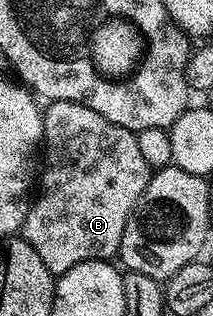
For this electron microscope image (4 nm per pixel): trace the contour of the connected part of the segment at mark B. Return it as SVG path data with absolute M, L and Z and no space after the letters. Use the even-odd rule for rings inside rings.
M52 100L45 105L42 112L42 139L40 148L46 151L46 157L42 160L42 177L37 177L36 192L38 188L38 197L29 201L26 209L26 217L20 229L21 239L26 240L32 246L32 250L36 250L36 254L40 254L40 262L44 262L44 266L48 266L50 275L57 278L65 274L72 266L76 266L80 262L88 262L89 260L108 260L113 261L118 256L118 247L124 238L124 226L128 222L128 218L132 214L132 210L136 206L136 202L140 198L140 194L144 190L144 186L148 186L152 170L148 166L148 162L144 162L144 157L140 155L140 146L136 143L136 135L130 129L124 126L116 126L116 122L108 122L102 115L90 107L86 107L80 103L68 102L67 100Z

